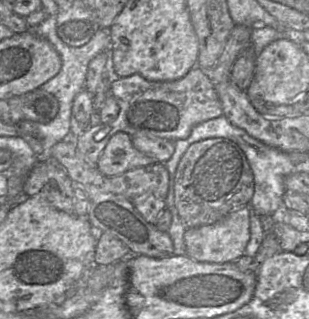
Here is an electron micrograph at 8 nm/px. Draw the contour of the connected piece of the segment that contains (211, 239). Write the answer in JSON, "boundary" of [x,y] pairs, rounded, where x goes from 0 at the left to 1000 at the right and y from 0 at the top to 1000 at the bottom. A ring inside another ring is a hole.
{"boundary":[[[809,639],[748,661],[686,702],[605,715],[595,730],[602,799],[641,821],[757,821],[790,799],[809,749]]]}

